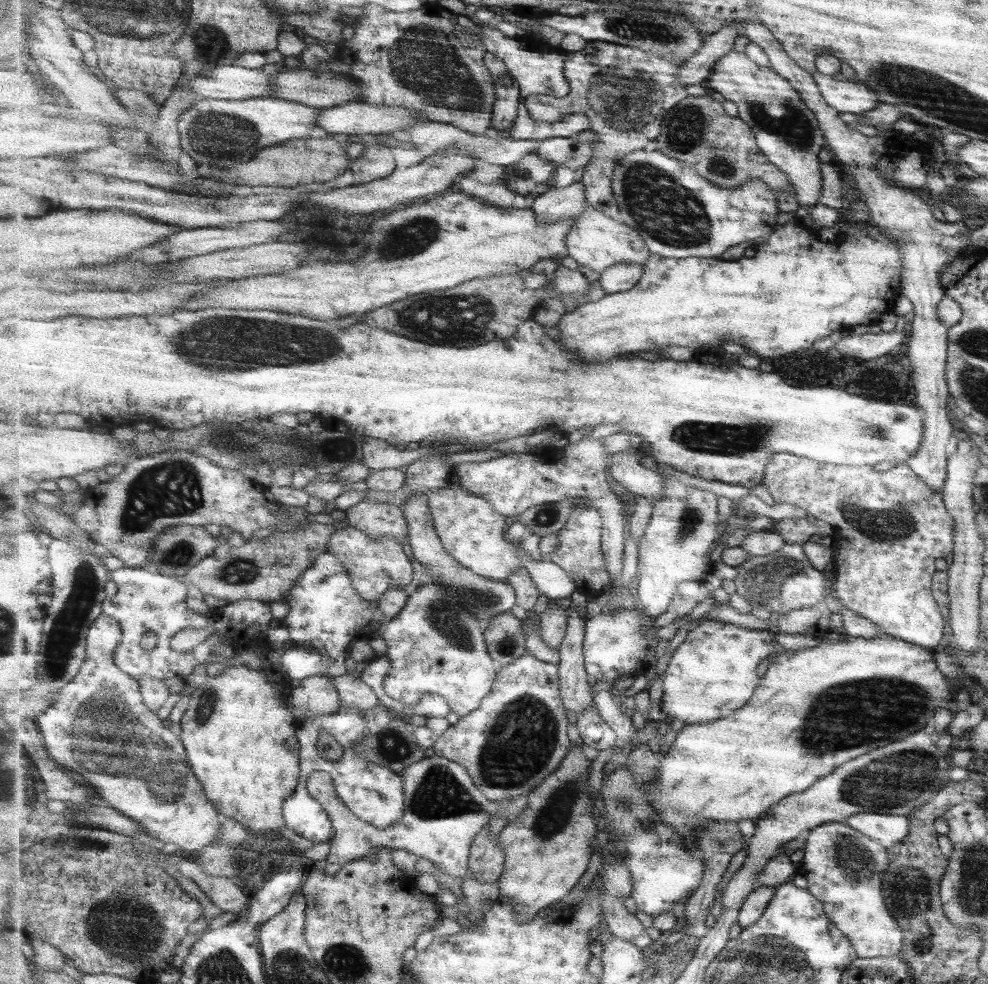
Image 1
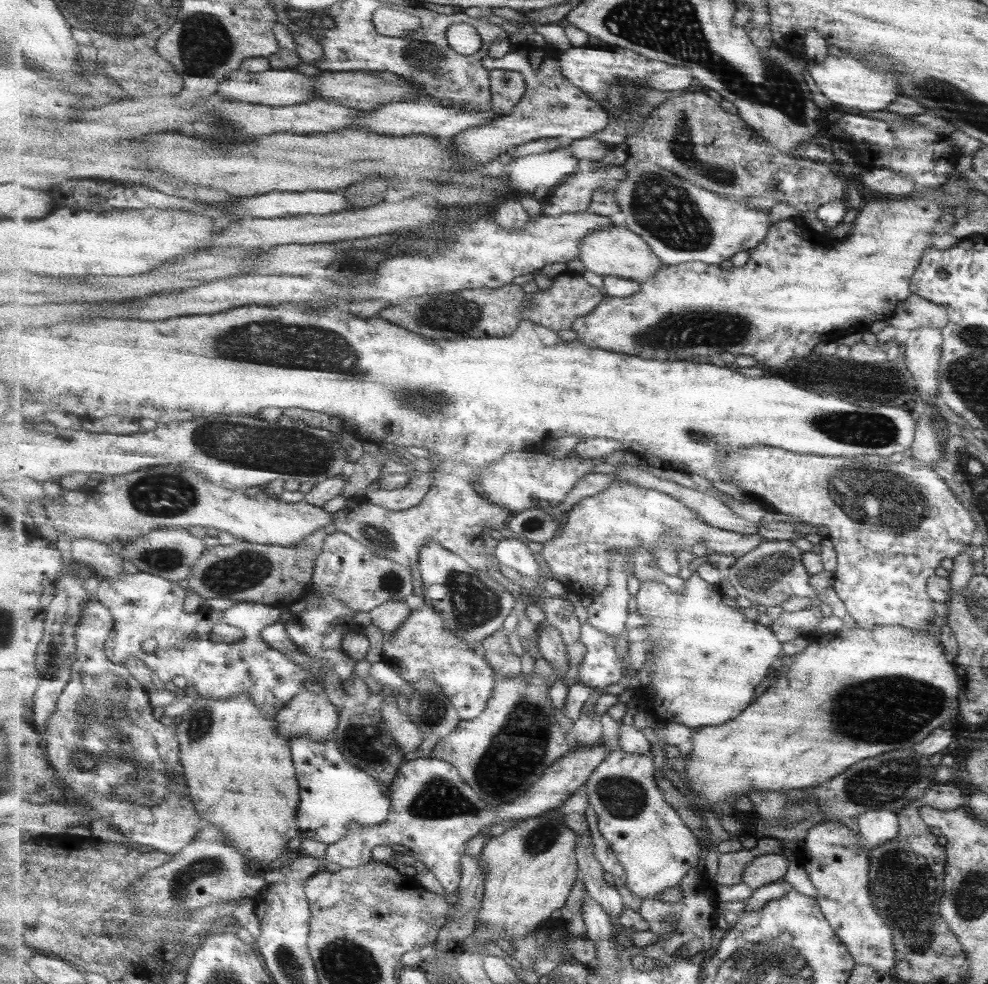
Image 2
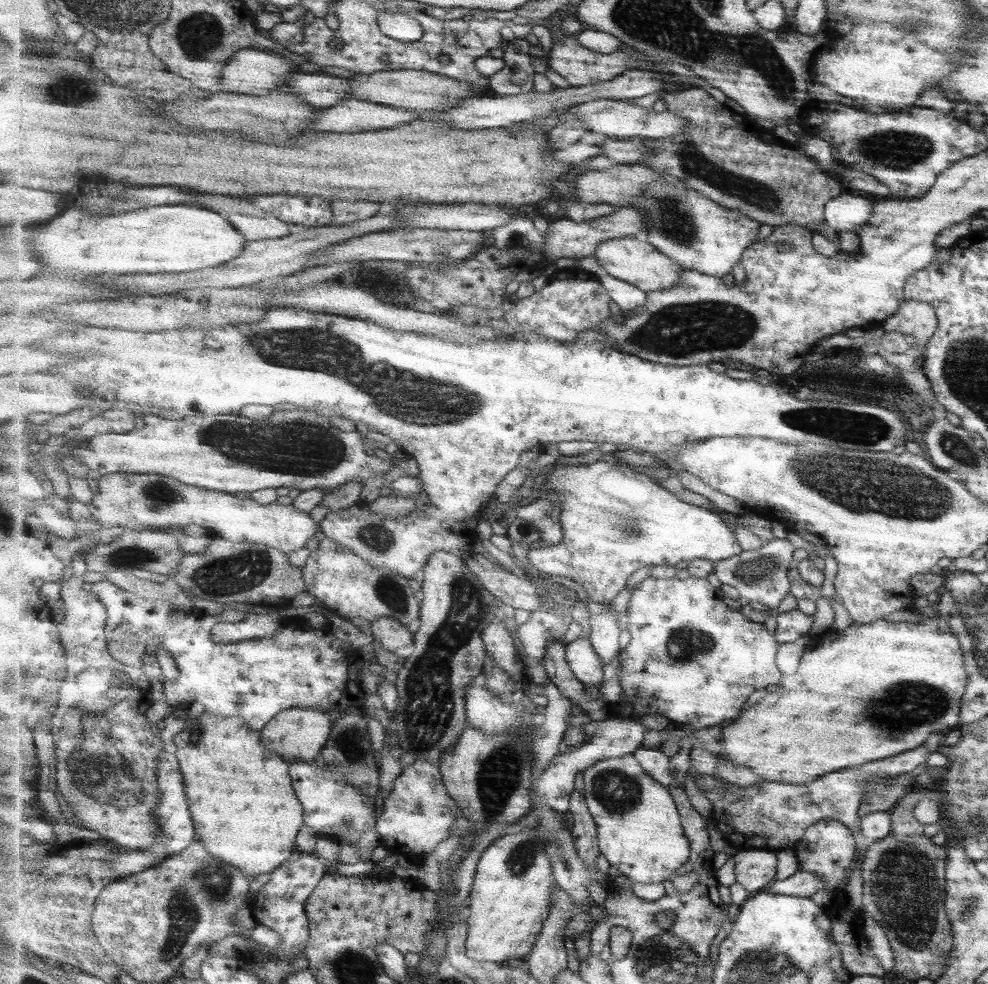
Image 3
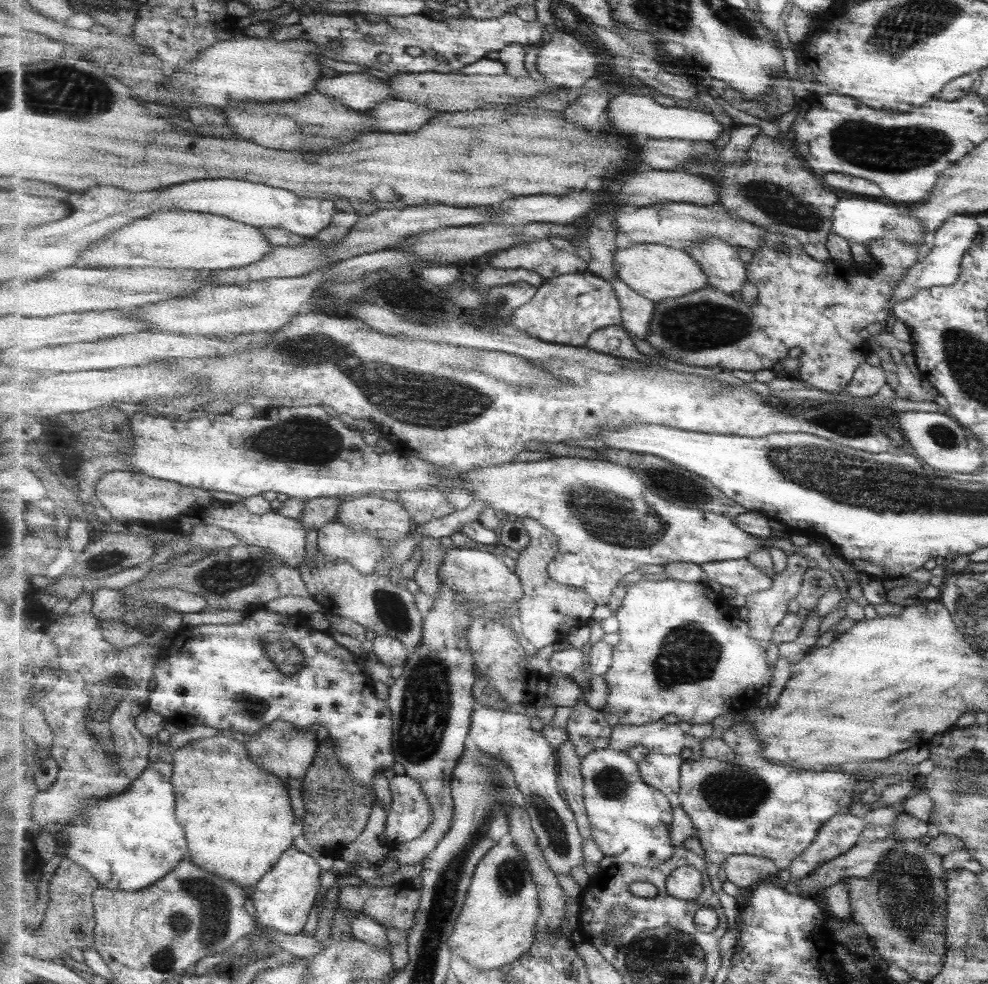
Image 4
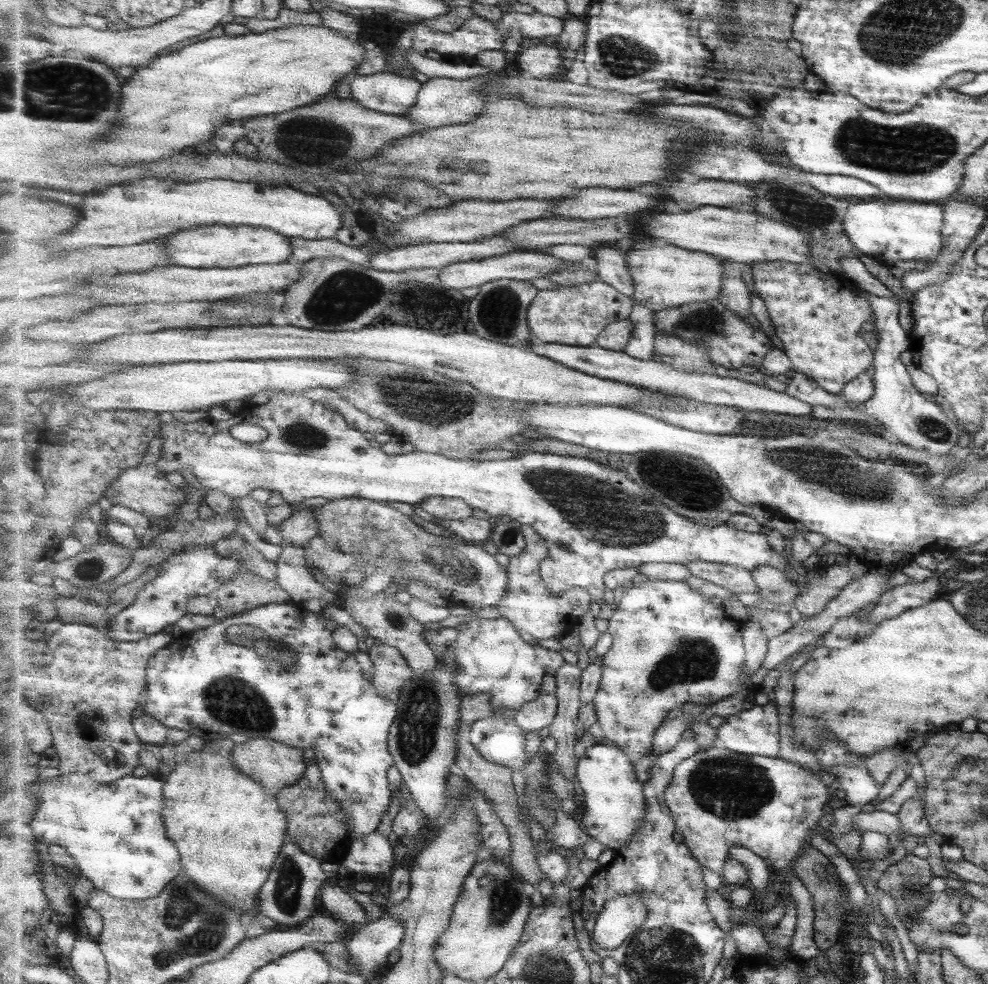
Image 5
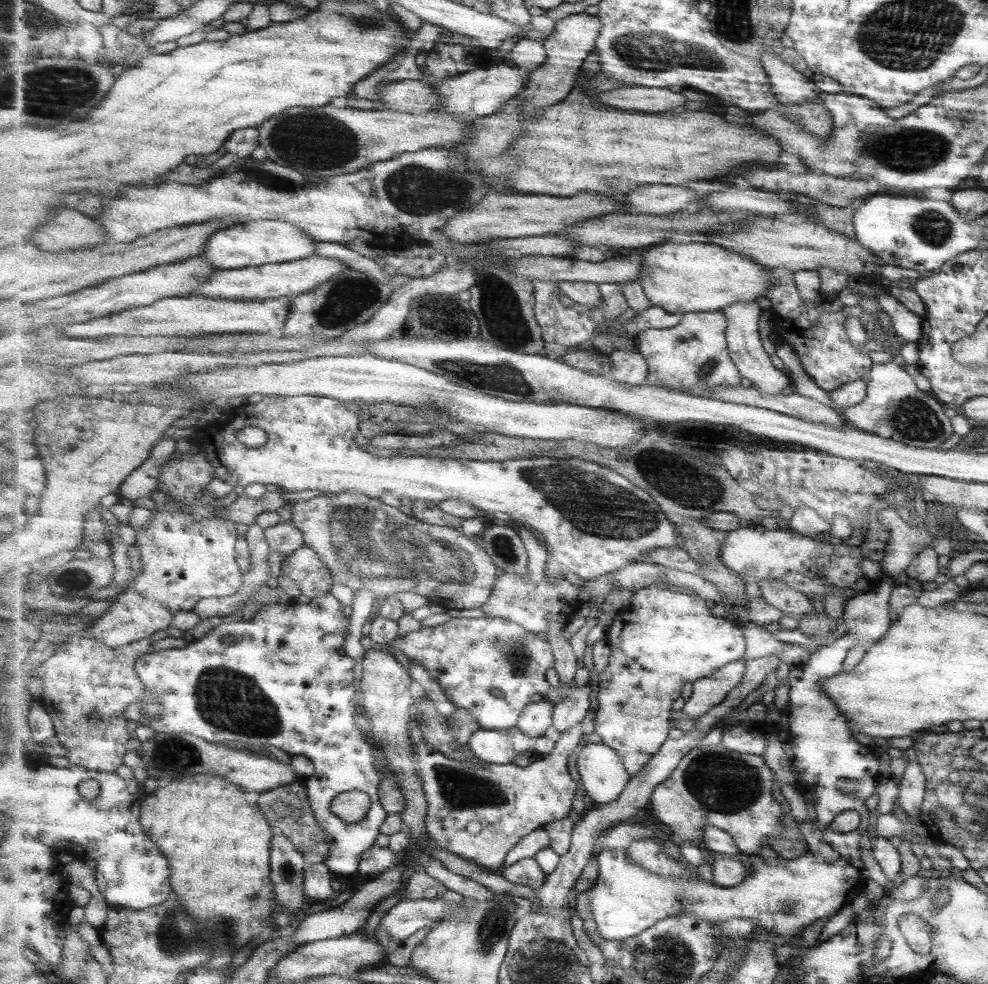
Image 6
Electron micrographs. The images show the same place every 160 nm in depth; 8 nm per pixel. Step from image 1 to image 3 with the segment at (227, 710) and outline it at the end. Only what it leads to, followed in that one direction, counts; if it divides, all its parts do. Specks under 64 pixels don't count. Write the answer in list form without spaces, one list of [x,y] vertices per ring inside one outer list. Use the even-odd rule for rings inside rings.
[[[203,713],[195,719],[188,718],[185,722],[185,727],[180,733],[175,735],[174,741],[178,746],[176,751],[176,757],[180,763],[180,770],[185,780],[185,795],[187,795],[187,801],[189,801],[189,810],[193,814],[193,823],[195,823],[195,829],[197,830],[197,838],[203,844],[206,845],[206,849],[219,860],[238,868],[241,872],[244,872],[248,877],[254,878],[259,874],[270,874],[272,871],[277,870],[287,858],[293,854],[295,850],[295,838],[301,830],[301,826],[306,825],[306,809],[301,801],[297,797],[294,790],[294,782],[290,775],[290,765],[285,761],[285,758],[269,752],[265,744],[261,742],[261,734],[259,732],[253,732],[249,727],[243,726],[241,722],[242,718],[223,718],[222,716],[213,716],[212,714]]]

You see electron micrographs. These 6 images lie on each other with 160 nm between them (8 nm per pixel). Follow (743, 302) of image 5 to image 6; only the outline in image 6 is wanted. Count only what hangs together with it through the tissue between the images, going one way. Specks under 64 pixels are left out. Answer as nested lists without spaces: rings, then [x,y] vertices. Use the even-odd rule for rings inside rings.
[[[749,302],[731,305],[719,312],[727,316],[728,350],[742,376],[750,380],[751,386],[760,390],[762,394],[781,394],[793,382],[788,372],[777,368],[772,356],[765,352],[765,346],[763,346],[763,340],[759,334],[759,318],[763,311],[757,302]]]

